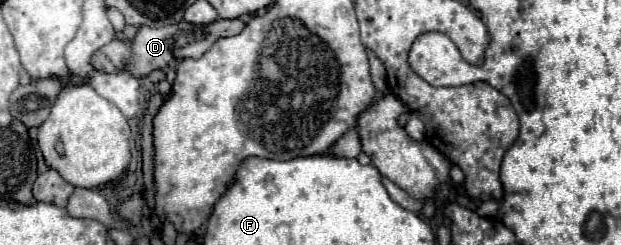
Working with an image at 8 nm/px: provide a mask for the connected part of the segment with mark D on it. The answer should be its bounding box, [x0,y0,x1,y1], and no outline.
[92,19,244,79]

